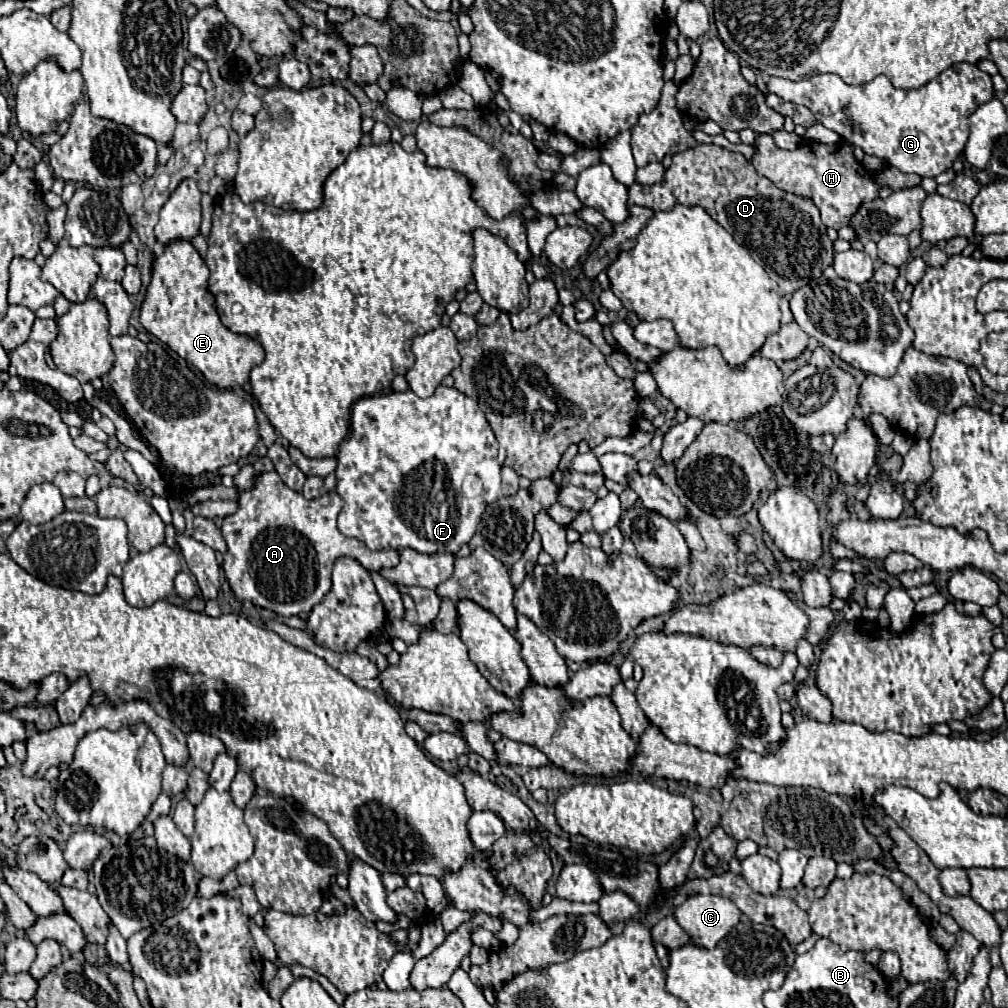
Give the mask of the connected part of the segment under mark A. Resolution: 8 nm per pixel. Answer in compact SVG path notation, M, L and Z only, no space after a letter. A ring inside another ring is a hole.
M274 470L260 474L254 490L240 494L238 510L232 516L226 516L220 526L220 532L228 546L228 550L224 552L222 568L234 596L240 602L252 602L254 606L268 608L280 616L296 616L302 612L308 614L312 606L318 604L332 586L330 572L334 558L352 556L370 572L380 568L392 568L398 564L398 550L370 550L364 542L344 536L336 526L340 510L342 498L336 492L328 492L316 500L306 500L302 494L290 490Z

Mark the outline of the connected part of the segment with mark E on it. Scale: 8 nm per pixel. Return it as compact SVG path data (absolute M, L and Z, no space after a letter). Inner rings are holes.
M176 240L166 246L164 254L154 260L152 282L140 310L140 324L188 364L194 364L208 382L218 388L242 386L250 378L250 370L262 364L264 348L246 334L230 332L220 322L214 296L208 290L208 276L206 262L190 242Z

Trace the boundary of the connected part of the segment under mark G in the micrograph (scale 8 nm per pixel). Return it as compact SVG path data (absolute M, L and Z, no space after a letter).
M968 62L950 66L918 90L894 88L886 76L876 76L862 86L848 86L836 74L816 74L800 82L770 78L768 92L820 114L820 122L826 128L840 134L852 146L860 146L866 154L878 156L902 172L914 172L924 178L936 178L952 168L970 134L966 118L982 102L994 98L990 74Z

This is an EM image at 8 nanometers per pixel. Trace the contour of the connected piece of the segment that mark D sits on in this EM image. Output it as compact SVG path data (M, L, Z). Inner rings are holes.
M699 144L695 148L674 154L663 181L652 186L632 184L628 188L628 204L668 211L674 204L700 206L724 226L724 230L744 246L752 258L778 282L780 294L790 296L798 288L820 278L822 270L834 262L834 248L822 226L820 210L810 202L784 190L778 190L768 178L758 176L754 166L740 154L716 144ZM804 222L804 254L800 252L800 224Z

